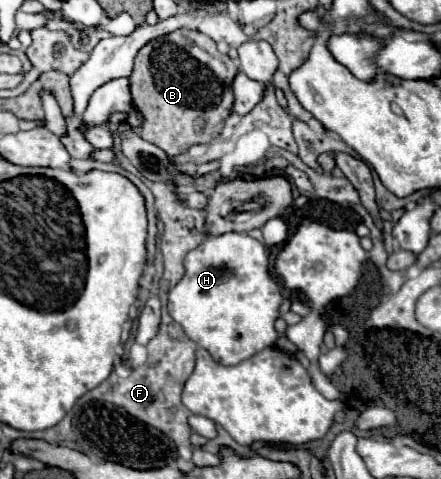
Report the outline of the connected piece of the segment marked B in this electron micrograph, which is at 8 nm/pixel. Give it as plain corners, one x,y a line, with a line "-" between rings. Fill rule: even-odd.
184,30
152,40
138,52
132,74
134,108
144,118
140,136
164,150
170,158
186,152
194,144
208,144
222,132
232,112
232,80
236,74
238,68
234,62
226,66
206,54
186,38

